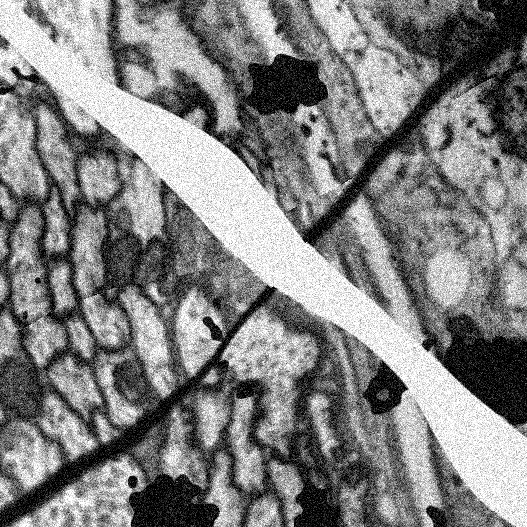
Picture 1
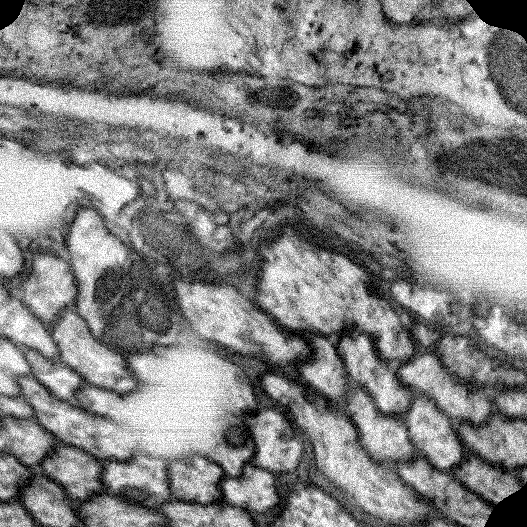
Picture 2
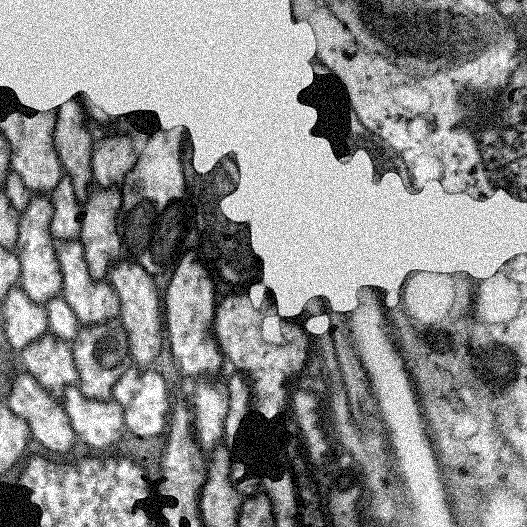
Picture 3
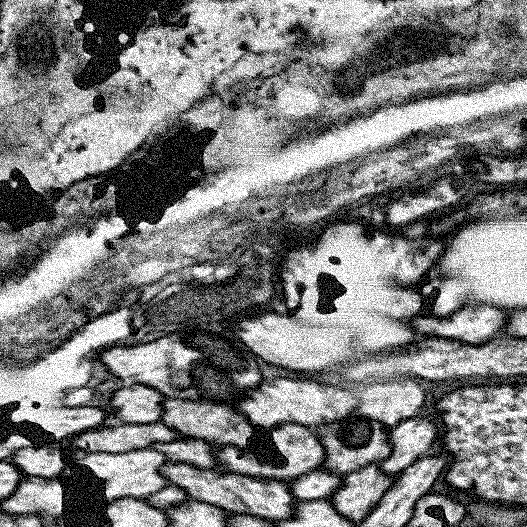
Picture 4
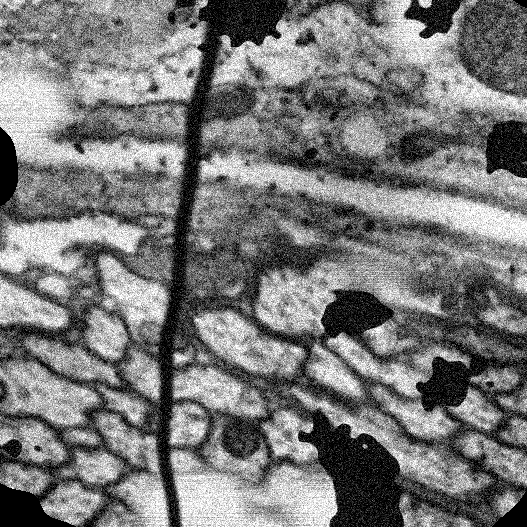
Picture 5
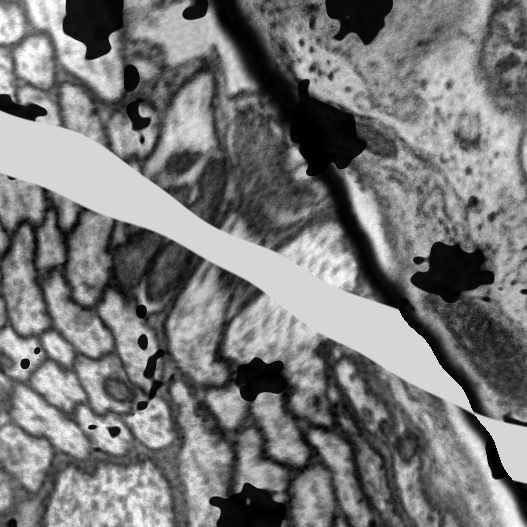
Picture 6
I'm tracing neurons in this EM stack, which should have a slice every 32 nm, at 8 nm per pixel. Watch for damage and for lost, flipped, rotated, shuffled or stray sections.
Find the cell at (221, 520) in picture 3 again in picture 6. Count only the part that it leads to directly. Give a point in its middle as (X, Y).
(262, 482)

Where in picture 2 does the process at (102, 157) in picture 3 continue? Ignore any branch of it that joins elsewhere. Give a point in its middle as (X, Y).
(48, 284)

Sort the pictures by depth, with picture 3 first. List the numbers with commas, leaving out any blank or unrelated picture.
3, 1, 5, 4, 6, 2

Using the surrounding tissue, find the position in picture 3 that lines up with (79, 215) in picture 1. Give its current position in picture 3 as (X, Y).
(89, 192)

